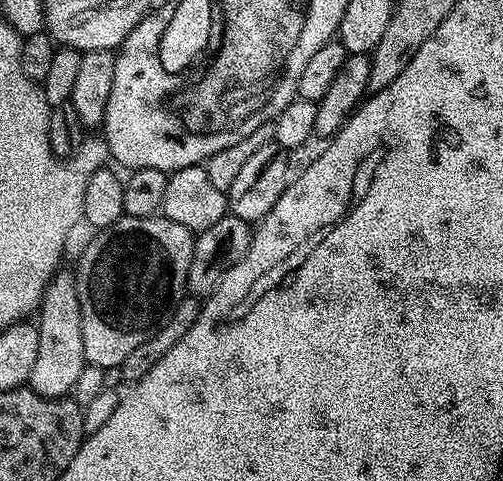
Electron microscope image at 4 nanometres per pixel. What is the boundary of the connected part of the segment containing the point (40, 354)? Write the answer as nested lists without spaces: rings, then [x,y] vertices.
[[[60,271],[49,282],[39,304],[37,327],[37,363],[33,365],[29,386],[47,400],[58,400],[74,393],[77,378],[81,378],[81,370],[87,363],[85,342],[81,342],[81,302],[72,273]]]

